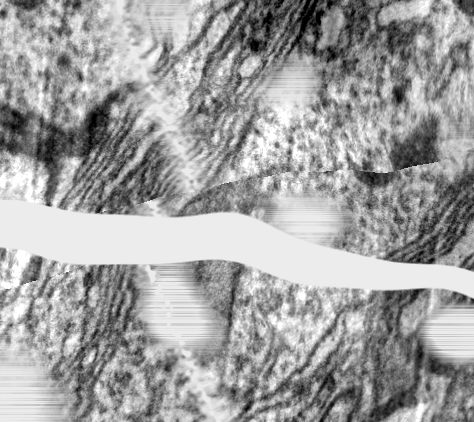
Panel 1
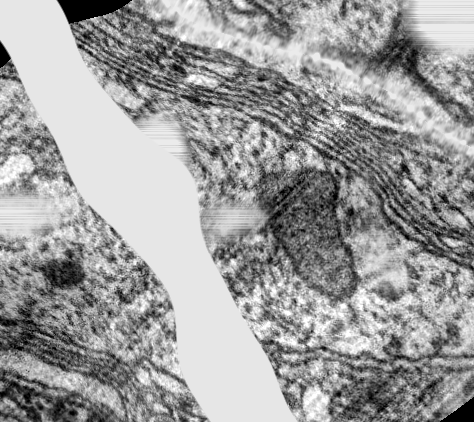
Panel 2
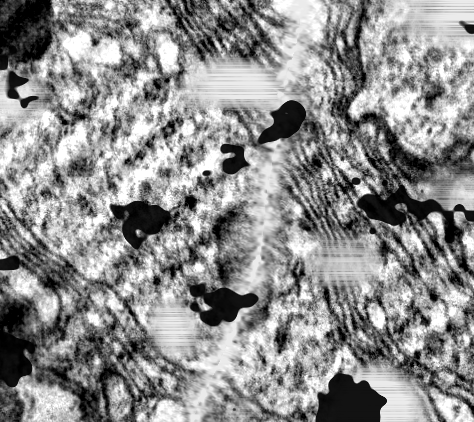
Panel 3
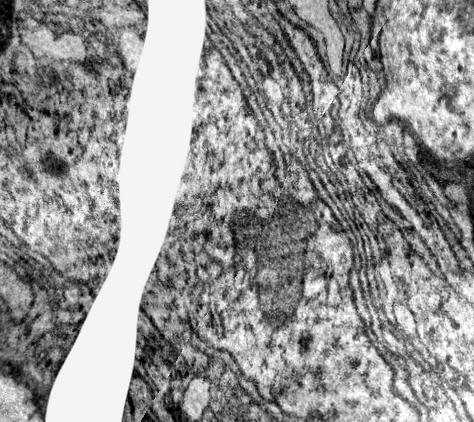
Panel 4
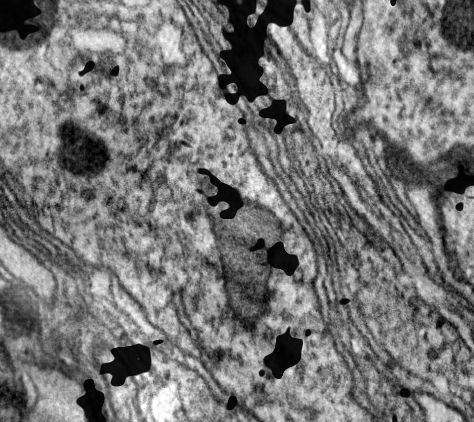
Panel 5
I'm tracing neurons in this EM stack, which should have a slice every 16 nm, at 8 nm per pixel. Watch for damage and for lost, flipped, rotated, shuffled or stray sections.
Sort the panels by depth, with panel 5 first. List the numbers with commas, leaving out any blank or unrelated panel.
5, 1, 2, 4, 3

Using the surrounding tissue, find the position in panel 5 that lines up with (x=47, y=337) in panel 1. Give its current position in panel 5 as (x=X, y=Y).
(x=399, y=322)

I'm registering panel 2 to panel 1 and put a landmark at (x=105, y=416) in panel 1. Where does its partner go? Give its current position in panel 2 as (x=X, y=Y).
(x=473, y=302)

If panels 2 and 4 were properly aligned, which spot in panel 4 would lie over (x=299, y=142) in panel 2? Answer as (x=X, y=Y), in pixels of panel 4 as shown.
(x=299, y=169)

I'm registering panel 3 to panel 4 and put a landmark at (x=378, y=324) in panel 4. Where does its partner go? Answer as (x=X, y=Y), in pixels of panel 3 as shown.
(x=350, y=321)

